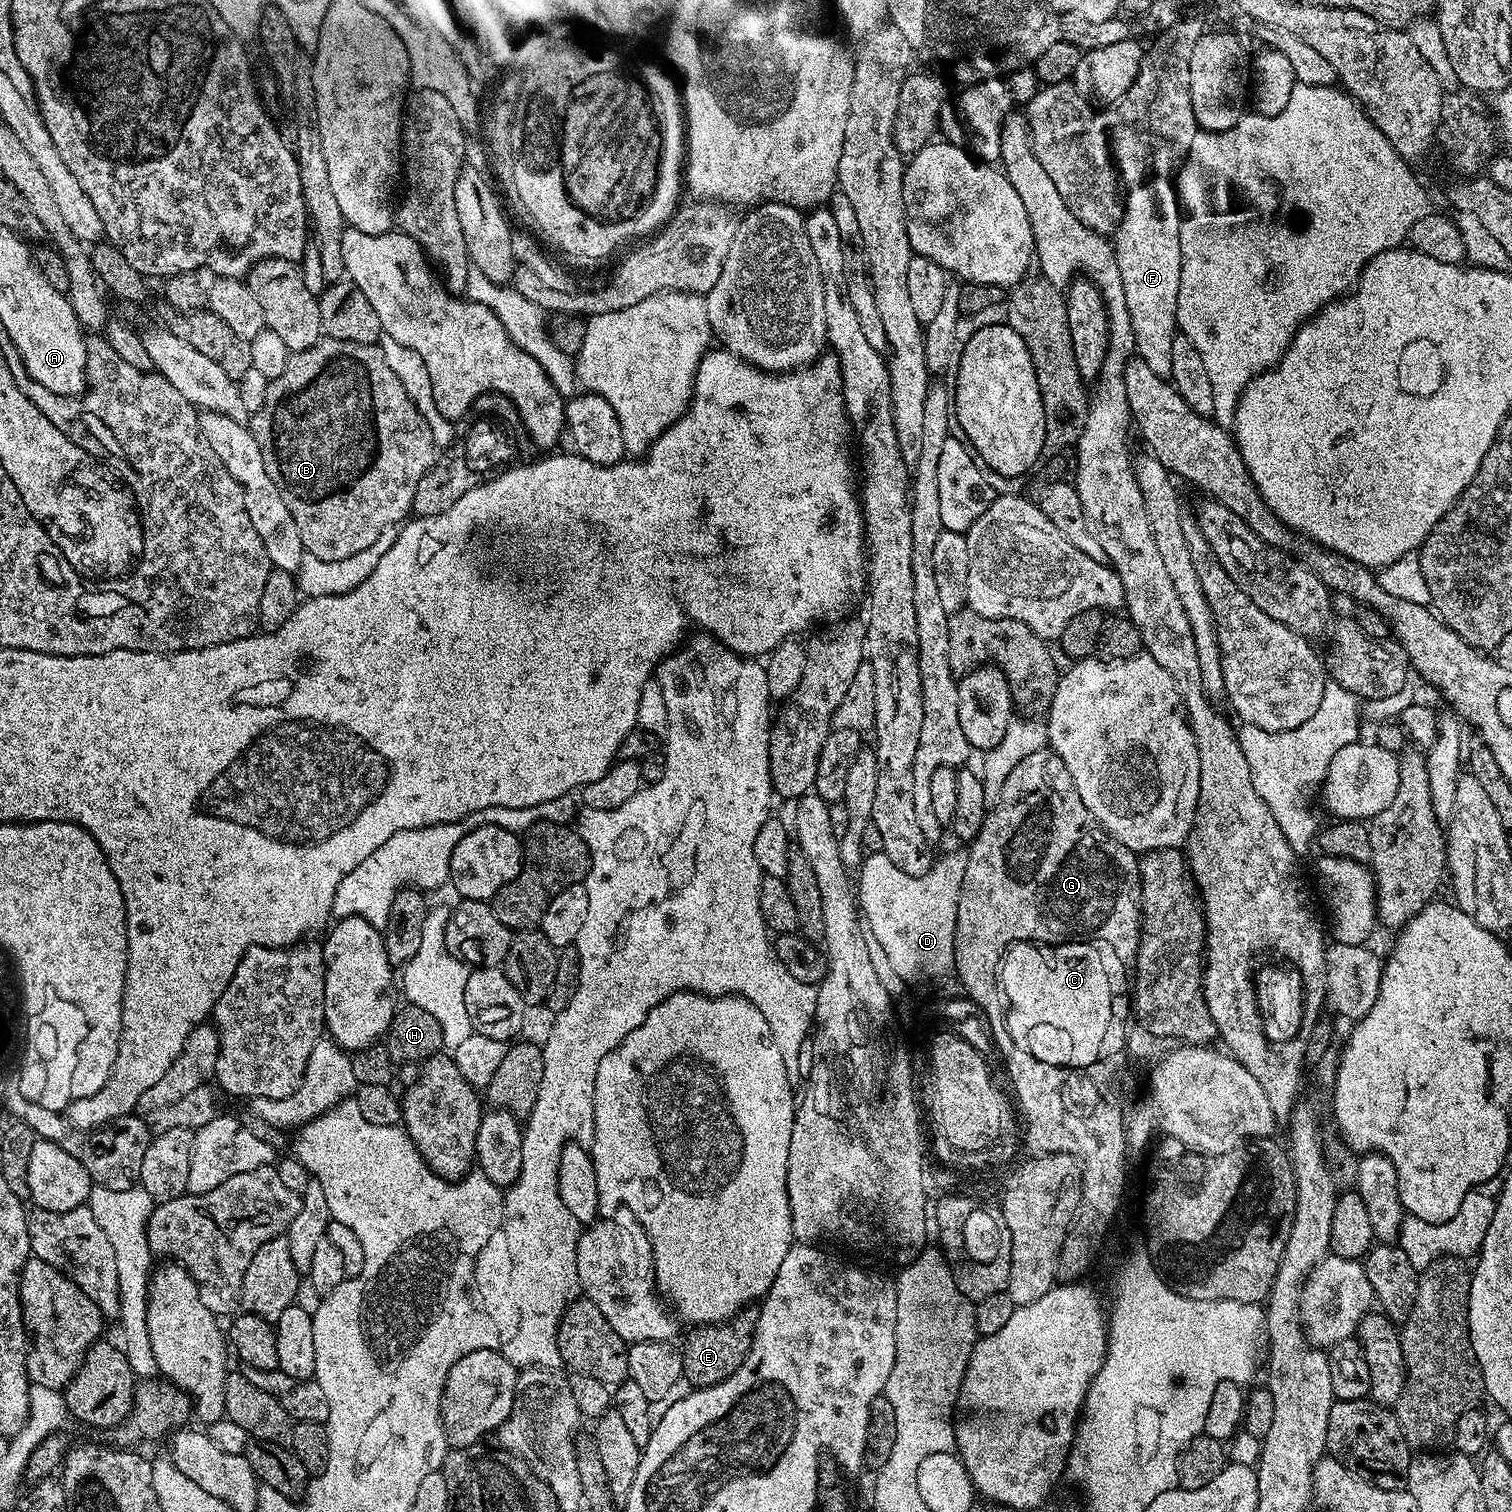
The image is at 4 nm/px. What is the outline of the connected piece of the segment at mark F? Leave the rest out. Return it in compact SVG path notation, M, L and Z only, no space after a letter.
M1149 178L1135 188L1129 188L1124 198L1124 213L1120 219L1120 225L1114 233L1114 247L1118 258L1118 270L1122 273L1122 287L1126 293L1126 307L1130 309L1130 326L1134 326L1134 342L1136 343L1135 355L1143 358L1146 366L1154 370L1156 376L1165 378L1172 375L1172 351L1174 350L1174 338L1178 335L1176 327L1176 311L1178 310L1178 282L1182 278L1182 246L1180 245L1180 217L1182 209L1178 199L1178 193L1173 181L1168 178Z

